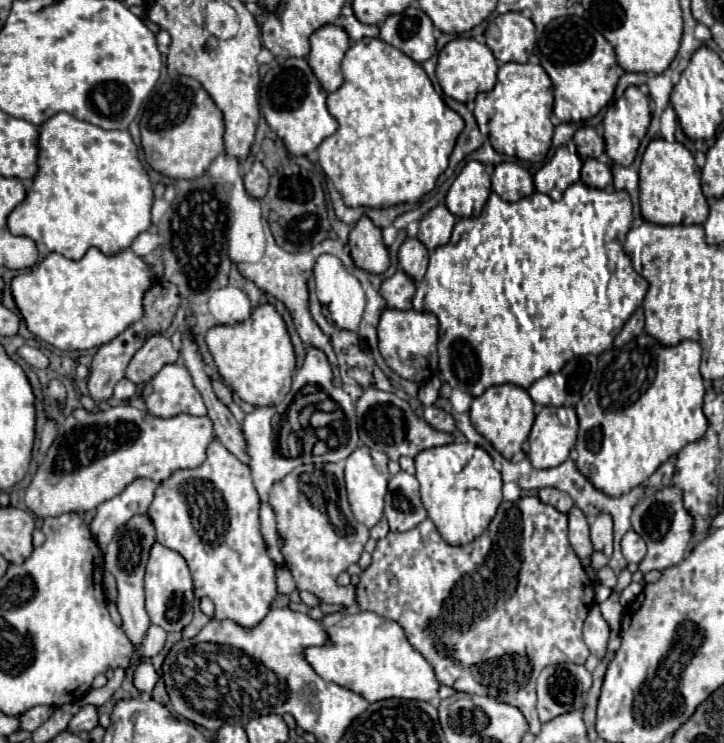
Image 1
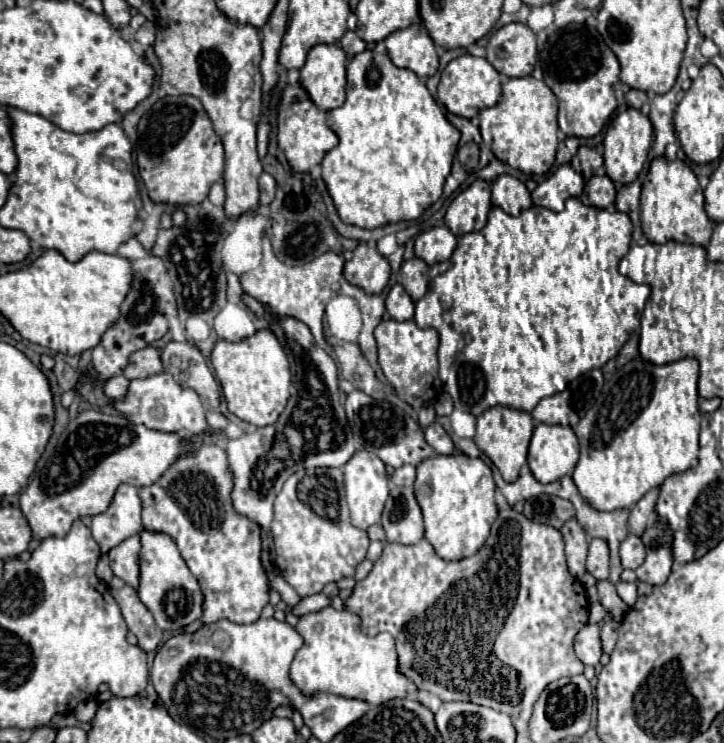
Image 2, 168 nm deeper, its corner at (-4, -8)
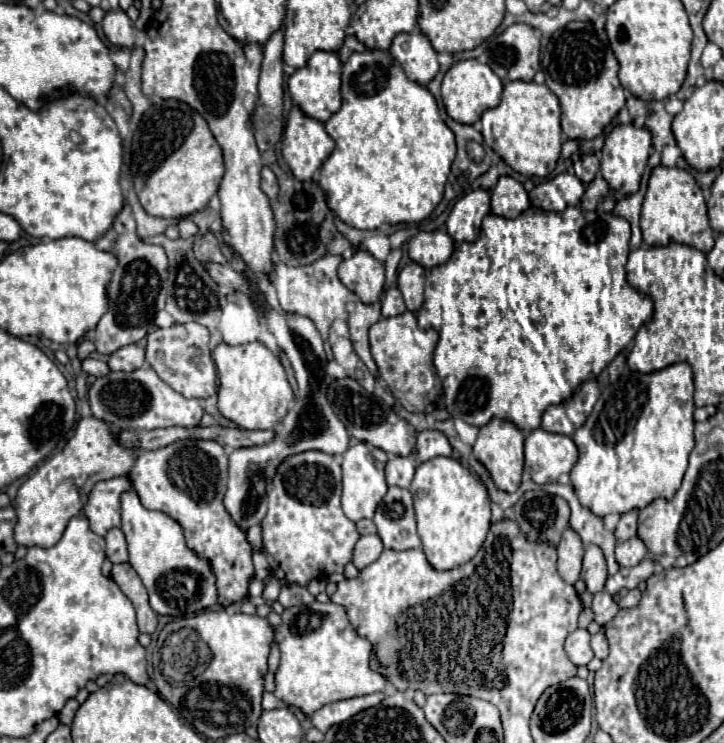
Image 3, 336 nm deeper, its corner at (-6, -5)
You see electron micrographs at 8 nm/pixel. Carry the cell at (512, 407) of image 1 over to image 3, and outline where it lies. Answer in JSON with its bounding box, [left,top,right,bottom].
[473,419,525,493]

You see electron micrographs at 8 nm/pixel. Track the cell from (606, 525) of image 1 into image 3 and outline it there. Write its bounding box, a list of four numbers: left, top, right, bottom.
[581,545,607,593]

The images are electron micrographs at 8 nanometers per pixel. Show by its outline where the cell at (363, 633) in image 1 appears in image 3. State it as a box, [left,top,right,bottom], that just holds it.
[273,601,387,715]

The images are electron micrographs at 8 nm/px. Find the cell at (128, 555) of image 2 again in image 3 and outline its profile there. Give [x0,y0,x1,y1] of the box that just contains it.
[105,527,127,563]

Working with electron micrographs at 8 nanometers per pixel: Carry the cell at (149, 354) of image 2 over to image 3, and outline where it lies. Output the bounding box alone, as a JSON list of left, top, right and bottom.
[107,345,145,371]

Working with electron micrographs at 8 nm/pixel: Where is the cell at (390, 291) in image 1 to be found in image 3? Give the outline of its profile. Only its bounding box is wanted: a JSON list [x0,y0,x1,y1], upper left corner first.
[381,287,407,317]

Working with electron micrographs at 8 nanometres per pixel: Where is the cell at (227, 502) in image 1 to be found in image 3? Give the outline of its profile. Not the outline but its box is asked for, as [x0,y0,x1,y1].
[129,439,253,607]

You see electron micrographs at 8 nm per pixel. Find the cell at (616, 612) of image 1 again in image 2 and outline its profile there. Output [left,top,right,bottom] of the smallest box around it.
[601,620,619,654]

